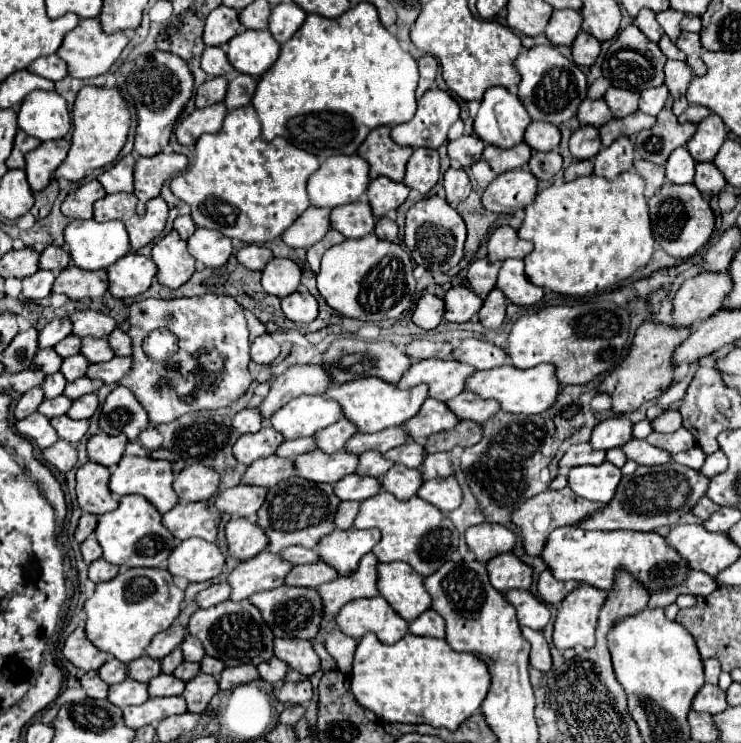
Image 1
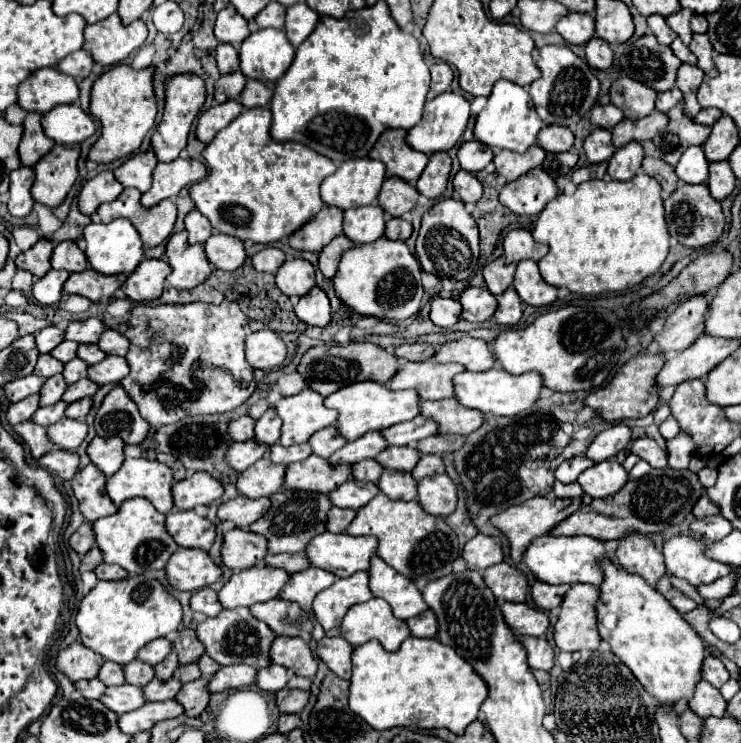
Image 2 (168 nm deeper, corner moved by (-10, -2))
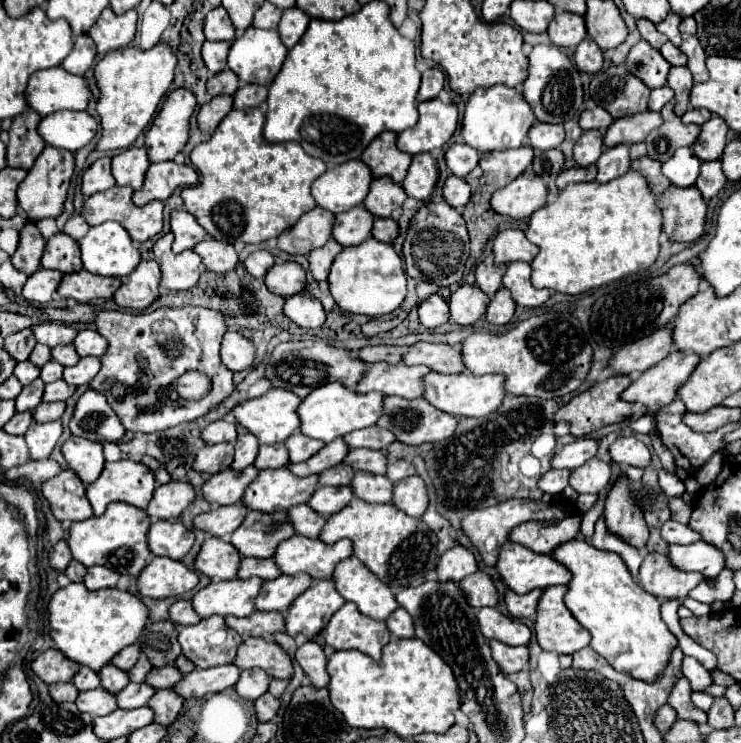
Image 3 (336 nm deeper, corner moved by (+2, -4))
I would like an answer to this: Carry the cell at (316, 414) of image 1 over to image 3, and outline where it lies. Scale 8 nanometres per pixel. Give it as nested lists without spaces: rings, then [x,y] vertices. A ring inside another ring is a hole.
[[[272,387],[262,397],[248,399],[248,401],[232,407],[230,413],[234,415],[238,425],[246,427],[248,433],[256,435],[258,443],[282,443],[282,441],[286,441],[286,437],[290,437],[300,427],[300,419],[296,415],[298,405],[300,405],[300,397],[296,397],[294,393],[288,393],[284,389]]]

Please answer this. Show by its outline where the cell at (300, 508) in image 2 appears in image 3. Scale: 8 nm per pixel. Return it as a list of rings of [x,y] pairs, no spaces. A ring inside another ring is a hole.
[[[250,511],[242,525],[232,533],[230,543],[242,557],[266,559],[274,555],[280,541],[294,535],[292,523],[284,511],[260,513]]]

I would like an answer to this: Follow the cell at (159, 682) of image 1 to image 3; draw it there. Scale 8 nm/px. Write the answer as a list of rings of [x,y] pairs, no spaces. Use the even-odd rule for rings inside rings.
[[[130,683],[124,689],[120,689],[120,693],[116,693],[116,703],[120,709],[144,707],[144,705],[148,705],[148,701],[154,693],[156,693],[156,689],[152,689],[146,683]]]

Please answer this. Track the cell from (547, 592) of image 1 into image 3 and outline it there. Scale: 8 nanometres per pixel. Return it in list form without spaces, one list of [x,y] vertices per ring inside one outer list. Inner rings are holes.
[[[506,589],[504,593],[504,601],[506,601],[506,609],[510,613],[512,619],[528,619],[536,613],[536,601],[540,597],[540,589],[534,589],[532,593],[526,595],[516,595],[510,589]]]

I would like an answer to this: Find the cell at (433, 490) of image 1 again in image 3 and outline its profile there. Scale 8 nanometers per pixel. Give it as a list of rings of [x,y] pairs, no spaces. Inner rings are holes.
[[[418,475],[394,483],[392,493],[392,505],[410,517],[422,517],[422,513],[428,509],[426,485]]]

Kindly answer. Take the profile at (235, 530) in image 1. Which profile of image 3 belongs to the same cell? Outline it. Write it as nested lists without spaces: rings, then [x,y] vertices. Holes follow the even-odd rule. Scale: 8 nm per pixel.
[[[206,537],[196,559],[194,569],[210,579],[230,581],[236,577],[240,565],[240,555],[232,543],[226,543],[216,537]]]

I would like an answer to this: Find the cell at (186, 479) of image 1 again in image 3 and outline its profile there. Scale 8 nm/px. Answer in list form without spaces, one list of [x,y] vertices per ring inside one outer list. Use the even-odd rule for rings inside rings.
[[[170,481],[166,485],[158,485],[150,505],[146,507],[148,517],[152,521],[158,521],[158,519],[176,519],[192,503],[194,495],[196,493],[194,493],[190,483]]]

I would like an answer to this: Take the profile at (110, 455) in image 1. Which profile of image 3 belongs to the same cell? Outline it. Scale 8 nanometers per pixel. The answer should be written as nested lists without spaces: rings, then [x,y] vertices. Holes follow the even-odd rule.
[[[70,437],[62,445],[62,455],[68,467],[80,477],[84,485],[94,483],[106,463],[102,455],[102,445],[82,439],[82,437]]]

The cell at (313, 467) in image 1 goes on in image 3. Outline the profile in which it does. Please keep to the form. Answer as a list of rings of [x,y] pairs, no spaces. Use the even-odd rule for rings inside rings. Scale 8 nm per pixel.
[[[288,467],[280,469],[264,469],[258,473],[256,481],[248,485],[242,503],[248,509],[256,509],[262,513],[286,511],[294,505],[306,503],[318,487],[318,475],[296,477],[288,471]]]

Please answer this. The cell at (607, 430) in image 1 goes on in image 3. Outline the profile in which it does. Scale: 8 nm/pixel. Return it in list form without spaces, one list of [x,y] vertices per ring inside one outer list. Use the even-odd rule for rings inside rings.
[[[576,439],[570,445],[564,445],[556,451],[550,465],[552,469],[576,469],[592,459],[598,451],[598,439]]]

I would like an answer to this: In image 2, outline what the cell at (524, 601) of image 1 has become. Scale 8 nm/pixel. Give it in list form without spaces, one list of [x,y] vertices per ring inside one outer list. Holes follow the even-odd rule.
[[[502,603],[502,613],[504,613],[506,623],[518,635],[544,637],[546,629],[550,627],[548,615],[526,603]]]

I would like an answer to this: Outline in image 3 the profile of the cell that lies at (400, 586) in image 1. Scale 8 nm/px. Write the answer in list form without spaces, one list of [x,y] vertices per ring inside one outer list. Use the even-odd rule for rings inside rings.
[[[356,557],[340,561],[334,569],[332,581],[346,601],[356,603],[358,611],[372,619],[384,621],[398,607],[390,587],[376,581],[374,573],[370,573]]]

